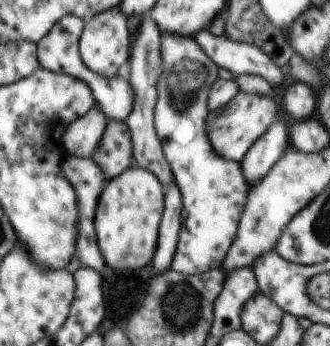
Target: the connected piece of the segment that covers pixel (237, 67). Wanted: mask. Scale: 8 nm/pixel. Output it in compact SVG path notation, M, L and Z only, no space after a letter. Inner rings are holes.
M207 29L196 32L195 40L198 46L200 46L200 49L204 50L204 54L206 54L216 66L230 71L234 78L243 76L244 74L254 74L264 78L273 87L278 87L284 82L282 70L280 70L258 46L250 46L250 44L244 42L234 41L225 35L214 36Z

